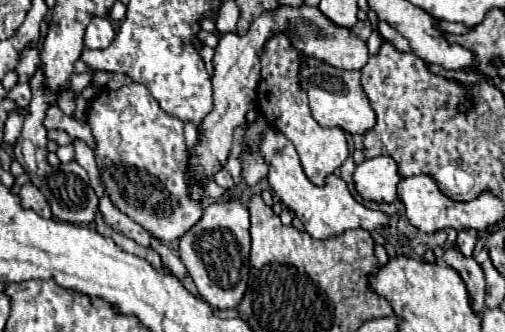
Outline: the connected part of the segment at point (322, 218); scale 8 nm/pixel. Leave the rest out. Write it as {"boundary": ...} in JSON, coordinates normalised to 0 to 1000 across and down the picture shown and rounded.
{"boundary":[[[529,392],[521,404],[521,422],[517,422],[517,464],[525,470],[529,494],[533,494],[533,554],[545,578],[545,590],[584,639],[584,651],[600,669],[604,693],[628,717],[628,723],[648,723],[655,711],[671,711],[687,693],[699,693],[699,687],[719,687],[719,693],[747,693],[754,681],[766,681],[774,651],[762,645],[762,639],[750,639],[750,633],[735,633],[735,627],[723,627],[719,614],[711,614],[699,584],[691,578],[687,566],[687,548],[667,530],[667,524],[655,524],[648,536],[648,554],[640,566],[624,560],[600,518],[596,506],[596,488],[592,488],[592,470],[588,470],[588,452],[584,440],[549,392]]]}

